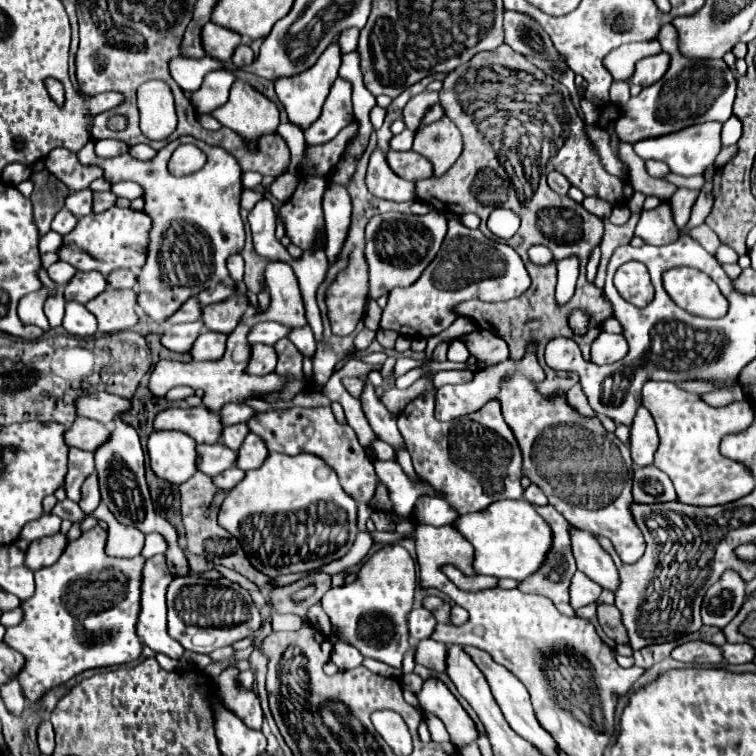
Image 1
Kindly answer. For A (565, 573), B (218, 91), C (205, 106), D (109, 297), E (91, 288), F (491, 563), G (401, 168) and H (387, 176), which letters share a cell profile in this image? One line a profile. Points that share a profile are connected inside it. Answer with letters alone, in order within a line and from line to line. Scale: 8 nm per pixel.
A
B C
D
E
F
G
H

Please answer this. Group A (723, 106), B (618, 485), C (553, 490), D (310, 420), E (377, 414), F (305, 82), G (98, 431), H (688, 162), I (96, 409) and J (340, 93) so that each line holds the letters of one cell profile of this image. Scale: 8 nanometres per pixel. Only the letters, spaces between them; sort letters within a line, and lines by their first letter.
A
B C
D
E
F
G
H
I
J

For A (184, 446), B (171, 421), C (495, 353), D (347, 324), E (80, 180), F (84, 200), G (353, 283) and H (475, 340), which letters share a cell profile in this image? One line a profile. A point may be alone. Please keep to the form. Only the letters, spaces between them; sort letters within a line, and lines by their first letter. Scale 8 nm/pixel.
A
B
C H
D G
E
F

